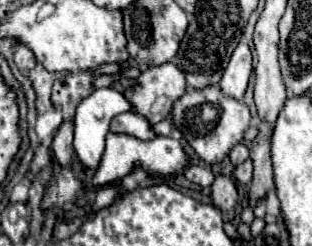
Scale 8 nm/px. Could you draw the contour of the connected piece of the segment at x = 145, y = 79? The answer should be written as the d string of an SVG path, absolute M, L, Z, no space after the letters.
M165 63L165 65L159 65L159 67L149 67L147 71L141 73L141 77L137 81L139 81L139 85L135 89L127 89L125 97L131 101L133 113L145 115L151 121L151 125L165 119L173 111L173 103L177 101L177 97L181 97L187 89L185 75L173 63Z

